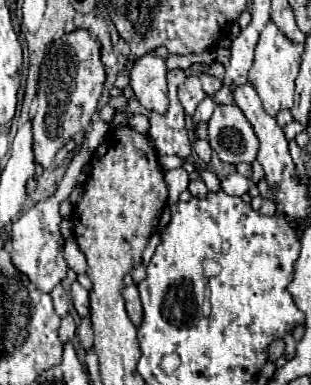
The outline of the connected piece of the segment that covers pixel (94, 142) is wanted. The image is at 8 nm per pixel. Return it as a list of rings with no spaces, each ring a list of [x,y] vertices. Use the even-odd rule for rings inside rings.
[[[93,117],[91,121],[91,131],[87,135],[87,141],[85,141],[85,149],[79,149],[77,155],[73,155],[69,167],[67,167],[67,173],[65,177],[61,179],[57,191],[53,197],[45,199],[45,201],[39,201],[35,203],[23,217],[19,217],[13,227],[11,227],[11,235],[9,235],[9,243],[11,243],[11,261],[13,265],[17,267],[17,271],[21,271],[23,275],[29,277],[29,281],[41,291],[41,293],[51,293],[53,287],[57,283],[61,283],[65,277],[67,277],[67,261],[63,257],[63,235],[59,231],[59,223],[61,223],[61,215],[59,215],[59,203],[63,199],[69,199],[69,193],[73,191],[73,187],[77,185],[77,175],[81,175],[81,169],[83,165],[91,159],[91,153],[101,145],[101,141],[107,137],[109,133],[109,125],[97,117]]]

